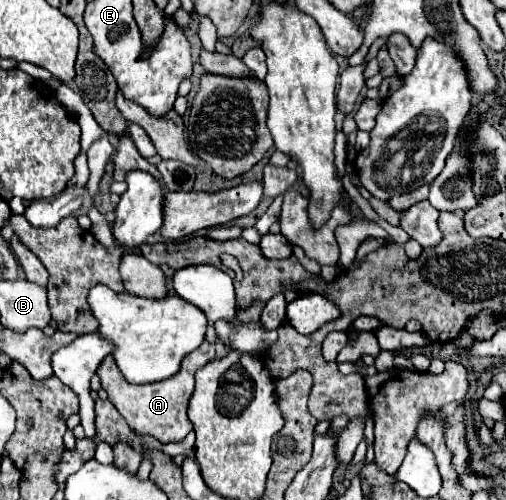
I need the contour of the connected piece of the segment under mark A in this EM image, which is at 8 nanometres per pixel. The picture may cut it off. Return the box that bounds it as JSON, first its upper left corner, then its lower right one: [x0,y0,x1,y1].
[97,342,217,444]

